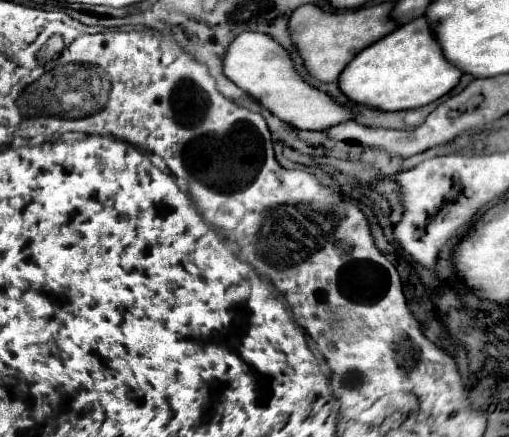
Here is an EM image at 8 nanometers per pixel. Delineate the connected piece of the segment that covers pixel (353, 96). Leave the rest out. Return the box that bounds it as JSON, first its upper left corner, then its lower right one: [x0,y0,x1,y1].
[339,16,463,112]

